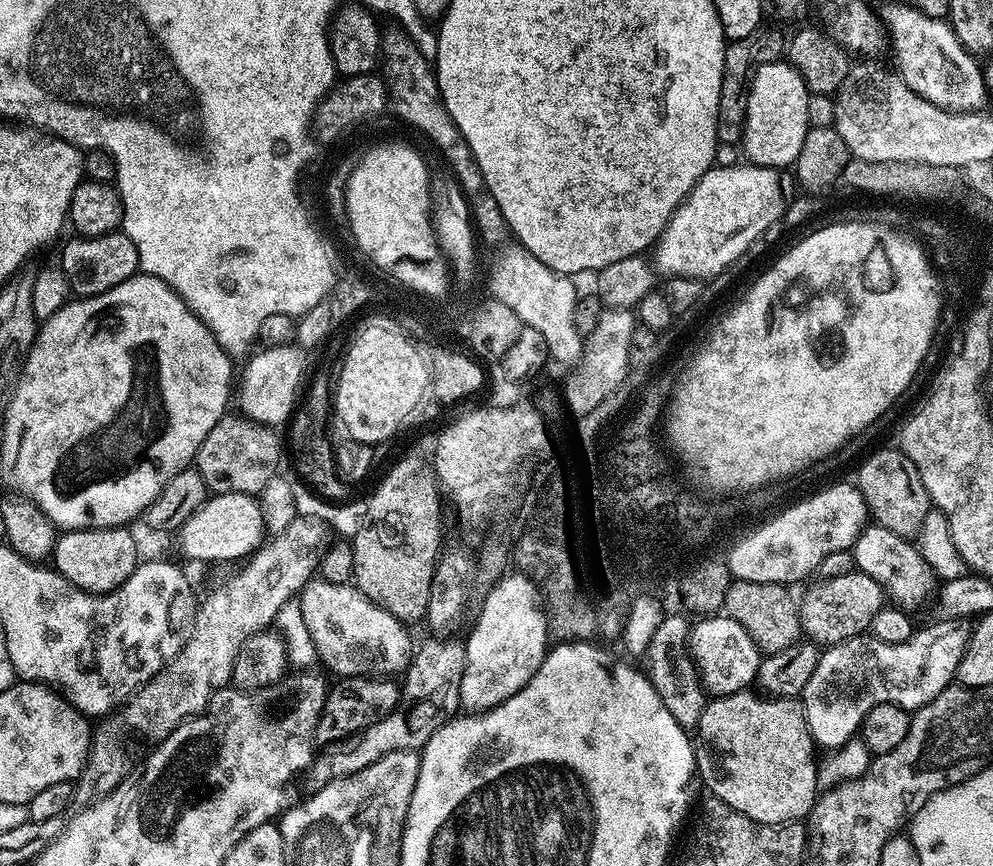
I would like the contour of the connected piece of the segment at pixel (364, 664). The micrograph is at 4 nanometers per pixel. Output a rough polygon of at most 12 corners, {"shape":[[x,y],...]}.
{"shape":[[312,578],[298,599],[319,663],[396,678],[404,621],[351,583]]}

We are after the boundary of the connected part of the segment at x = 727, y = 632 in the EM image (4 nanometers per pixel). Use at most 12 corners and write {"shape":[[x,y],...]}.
{"shape":[[726,614],[691,625],[687,647],[705,693],[745,691],[762,653]]}

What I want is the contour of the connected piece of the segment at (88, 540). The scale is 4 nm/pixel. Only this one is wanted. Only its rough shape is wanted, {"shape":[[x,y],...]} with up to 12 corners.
{"shape":[[122,528],[57,535],[55,571],[84,592],[113,592],[134,574]]}

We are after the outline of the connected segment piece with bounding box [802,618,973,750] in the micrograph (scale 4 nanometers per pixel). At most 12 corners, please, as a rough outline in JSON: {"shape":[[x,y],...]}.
{"shape":[[963,619],[908,641],[861,634],[821,651],[802,693],[835,750],[874,706],[938,698],[973,633]]}

